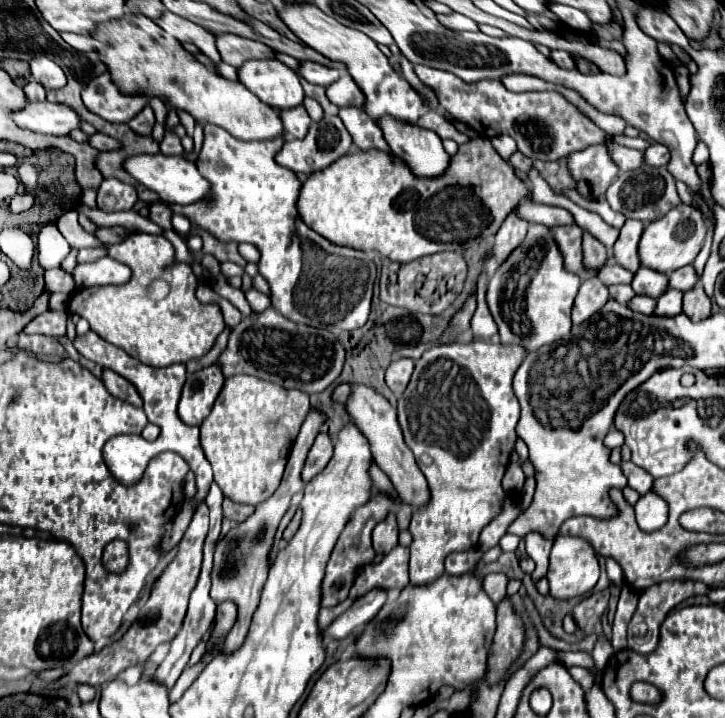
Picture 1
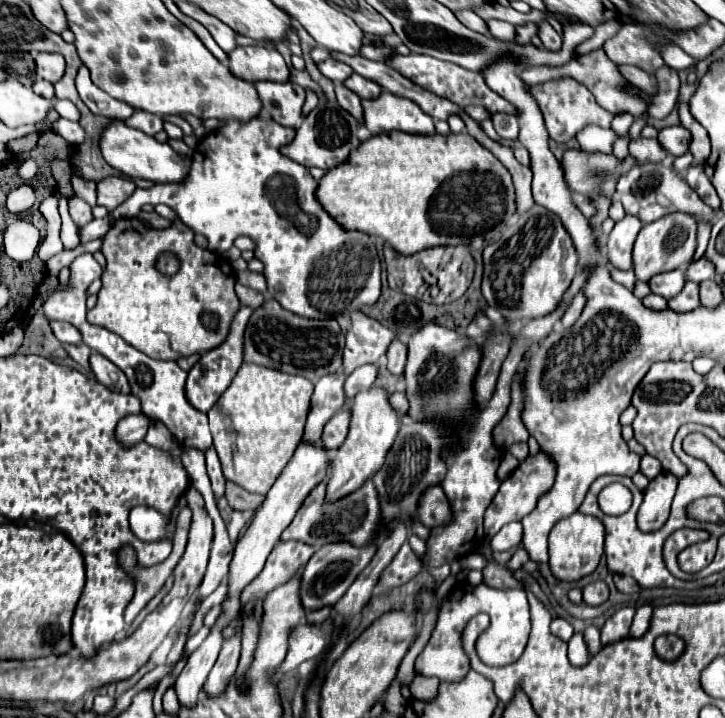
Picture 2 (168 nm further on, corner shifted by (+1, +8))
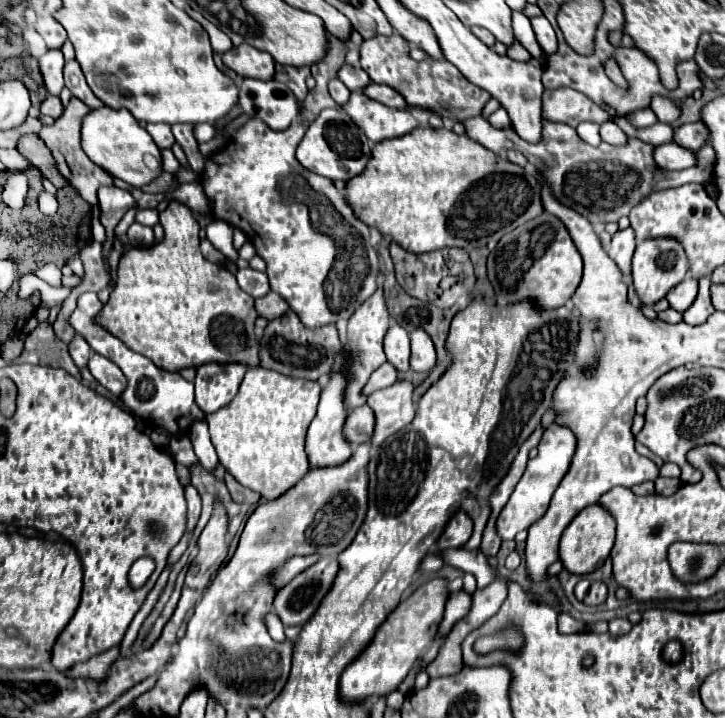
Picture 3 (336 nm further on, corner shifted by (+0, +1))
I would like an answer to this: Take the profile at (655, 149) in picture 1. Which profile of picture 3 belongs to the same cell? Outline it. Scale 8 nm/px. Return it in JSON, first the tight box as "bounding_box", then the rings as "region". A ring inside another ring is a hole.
{"bounding_box":[675,122,709,150],"region":[[[695,122],[695,124],[683,124],[675,130],[675,142],[679,146],[691,148],[691,150],[699,150],[709,138],[709,128],[705,126],[705,122]]]}

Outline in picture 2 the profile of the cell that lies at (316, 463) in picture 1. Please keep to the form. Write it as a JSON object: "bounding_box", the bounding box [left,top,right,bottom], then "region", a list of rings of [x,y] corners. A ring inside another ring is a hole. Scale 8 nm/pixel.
{"bounding_box":[320,409,350,451],"region":[[[344,409],[324,425],[324,433],[322,433],[320,443],[322,443],[322,447],[326,451],[338,449],[344,443],[346,431],[348,431],[348,423],[350,423],[350,409]]]}

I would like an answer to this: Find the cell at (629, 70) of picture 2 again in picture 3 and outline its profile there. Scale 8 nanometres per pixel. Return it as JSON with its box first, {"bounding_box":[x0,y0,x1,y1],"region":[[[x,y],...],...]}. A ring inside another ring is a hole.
{"bounding_box":[651,96,681,124],"region":[[[655,96],[655,98],[651,100],[651,110],[655,112],[655,116],[657,116],[661,122],[667,122],[667,124],[675,122],[675,120],[681,116],[681,108],[675,106],[675,102],[671,102],[669,98],[659,98],[659,96]]]}

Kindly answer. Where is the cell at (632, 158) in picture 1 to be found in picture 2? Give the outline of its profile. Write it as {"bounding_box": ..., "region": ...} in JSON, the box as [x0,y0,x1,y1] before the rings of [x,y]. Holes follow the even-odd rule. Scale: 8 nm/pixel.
{"bounding_box":[628,139,666,163],"region":[[[636,139],[628,145],[630,149],[630,157],[634,157],[638,163],[648,163],[648,161],[664,161],[666,159],[666,151],[662,151],[662,147],[658,147],[658,139]]]}

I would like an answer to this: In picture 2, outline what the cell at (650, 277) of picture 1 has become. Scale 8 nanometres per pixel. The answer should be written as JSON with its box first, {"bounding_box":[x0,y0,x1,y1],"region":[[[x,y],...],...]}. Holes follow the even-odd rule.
{"bounding_box":[648,265,684,299],"region":[[[684,265],[674,269],[674,271],[668,271],[668,273],[660,273],[660,275],[654,275],[648,285],[652,289],[652,293],[656,295],[662,295],[666,299],[678,295],[678,291],[682,291],[684,287]]]}

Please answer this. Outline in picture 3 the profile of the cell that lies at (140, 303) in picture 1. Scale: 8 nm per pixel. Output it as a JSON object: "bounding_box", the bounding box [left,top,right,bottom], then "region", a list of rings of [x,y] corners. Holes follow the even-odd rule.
{"bounding_box":[99,200,259,372],"region":[[[171,200],[169,206],[159,214],[165,238],[153,248],[131,250],[121,256],[117,268],[117,288],[111,292],[107,306],[99,320],[117,338],[121,338],[131,350],[147,356],[155,366],[179,372],[181,368],[201,366],[207,362],[239,362],[245,366],[259,366],[259,340],[255,336],[255,300],[247,296],[235,276],[219,264],[211,264],[201,256],[199,250],[199,222],[193,212],[179,200]]]}

